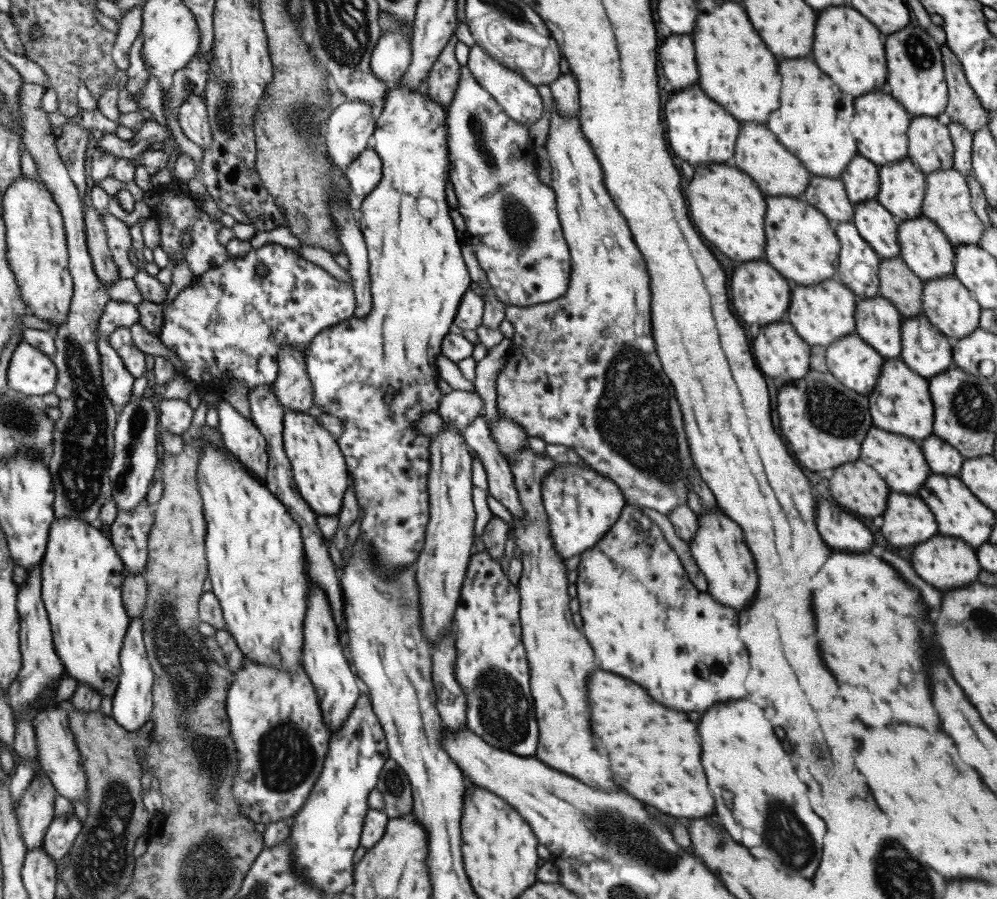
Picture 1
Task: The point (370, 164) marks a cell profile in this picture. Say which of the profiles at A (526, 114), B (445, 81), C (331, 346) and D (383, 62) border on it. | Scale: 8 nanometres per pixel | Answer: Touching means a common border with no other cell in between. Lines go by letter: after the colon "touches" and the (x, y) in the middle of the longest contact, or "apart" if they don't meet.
A: apart
B: apart
C: touches (380, 173)
D: apart

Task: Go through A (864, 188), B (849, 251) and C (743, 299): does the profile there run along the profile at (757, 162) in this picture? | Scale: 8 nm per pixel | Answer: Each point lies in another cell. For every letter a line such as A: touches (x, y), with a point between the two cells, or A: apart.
A: apart
B: apart
C: apart

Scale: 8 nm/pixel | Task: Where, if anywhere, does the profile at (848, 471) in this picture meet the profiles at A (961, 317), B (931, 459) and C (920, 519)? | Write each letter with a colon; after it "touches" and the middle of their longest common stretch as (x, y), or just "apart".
A: apart
B: apart
C: touches (885, 503)

